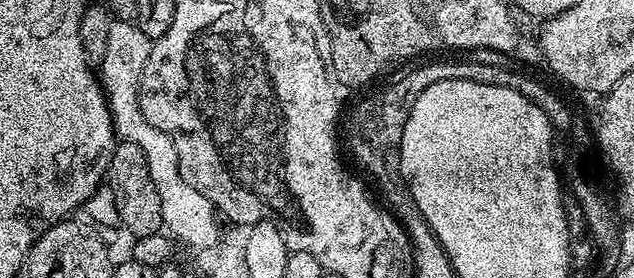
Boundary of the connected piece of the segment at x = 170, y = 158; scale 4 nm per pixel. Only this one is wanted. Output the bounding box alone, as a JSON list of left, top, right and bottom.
[103,24,219,250]

